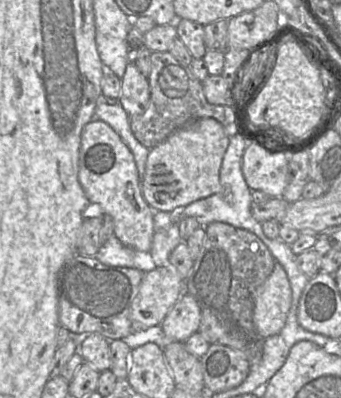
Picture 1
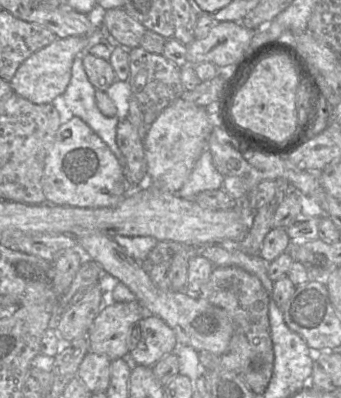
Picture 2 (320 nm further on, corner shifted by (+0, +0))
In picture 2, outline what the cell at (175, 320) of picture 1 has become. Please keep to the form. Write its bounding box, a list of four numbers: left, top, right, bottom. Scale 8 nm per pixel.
[128,314,179,367]

